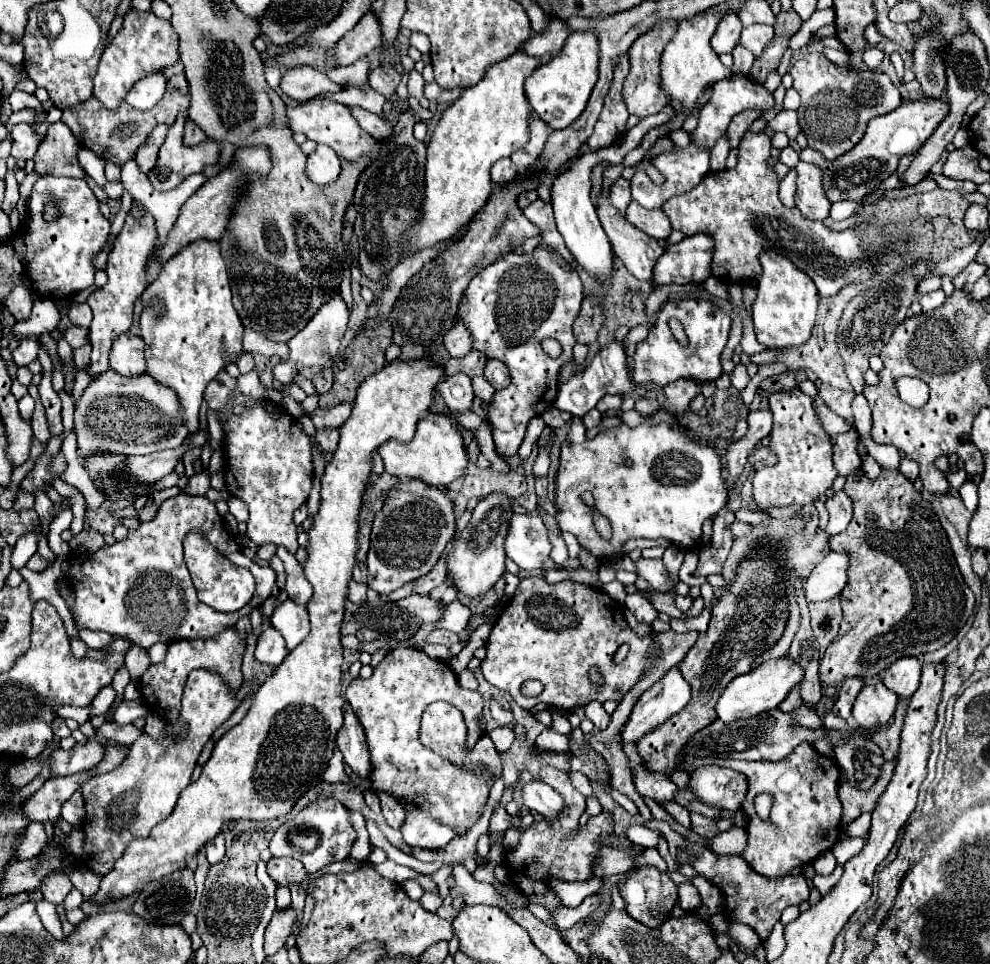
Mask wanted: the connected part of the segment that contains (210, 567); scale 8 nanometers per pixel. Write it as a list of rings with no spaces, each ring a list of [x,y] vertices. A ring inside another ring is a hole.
[[[191,530],[183,538],[183,546],[185,546],[187,568],[191,572],[191,578],[193,578],[193,584],[197,588],[199,600],[203,604],[207,604],[215,610],[221,610],[221,612],[235,612],[235,610],[241,610],[251,600],[251,596],[255,594],[253,574],[245,568],[235,566],[223,554],[219,554],[217,548],[213,548],[213,544],[209,544],[209,540],[203,536],[203,532]]]

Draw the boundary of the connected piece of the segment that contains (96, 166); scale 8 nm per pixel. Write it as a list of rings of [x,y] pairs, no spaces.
[[[81,148],[79,150],[79,162],[81,162],[81,166],[83,166],[83,170],[87,172],[87,176],[91,176],[101,188],[105,186],[105,174],[103,174],[103,166],[105,166],[105,162],[93,152],[93,150],[89,150],[89,148]]]

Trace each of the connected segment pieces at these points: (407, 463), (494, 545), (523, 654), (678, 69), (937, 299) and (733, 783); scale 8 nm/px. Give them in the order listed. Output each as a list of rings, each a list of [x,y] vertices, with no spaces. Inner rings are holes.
[[[431,412],[423,420],[419,420],[415,438],[411,442],[407,442],[407,444],[385,442],[385,446],[381,446],[381,450],[379,450],[379,454],[381,454],[381,458],[385,462],[385,470],[389,474],[395,474],[401,480],[421,478],[423,482],[429,482],[435,488],[445,488],[453,480],[463,478],[467,472],[467,466],[469,466],[467,448],[463,444],[463,436],[461,436],[461,430],[457,428],[455,420],[451,416],[431,414]]]
[[[493,492],[485,496],[473,510],[473,518],[469,526],[455,540],[453,550],[447,558],[447,570],[451,574],[453,584],[465,596],[485,594],[505,572],[505,536],[509,530],[509,520],[513,516],[511,498],[501,492]]]
[[[525,578],[519,582],[513,598],[493,624],[485,650],[487,656],[481,662],[481,670],[489,684],[509,692],[521,708],[531,710],[537,698],[523,696],[521,686],[525,680],[539,680],[545,686],[539,702],[565,712],[589,700],[619,702],[637,678],[641,678],[649,656],[655,654],[653,634],[639,638],[627,626],[623,608],[607,592],[569,580],[547,584],[543,578]],[[625,642],[631,646],[629,656],[621,664],[615,664],[613,654]],[[591,668],[597,668],[603,676],[601,686],[591,682]]]
[[[707,10],[705,14],[697,14],[691,20],[679,22],[677,26],[677,34],[669,40],[663,58],[661,58],[661,90],[665,94],[669,94],[669,104],[673,108],[673,118],[675,116],[691,116],[697,110],[697,102],[703,96],[703,92],[709,88],[709,84],[729,78],[731,70],[725,68],[719,60],[717,54],[713,54],[713,48],[709,44],[717,22],[719,22],[719,14],[715,14],[713,10]]]
[[[935,290],[929,294],[919,294],[919,304],[923,308],[923,312],[931,312],[935,308],[939,308],[945,302],[945,294],[943,290]]]
[[[701,766],[689,776],[687,788],[709,806],[737,812],[747,794],[747,778],[729,768]]]

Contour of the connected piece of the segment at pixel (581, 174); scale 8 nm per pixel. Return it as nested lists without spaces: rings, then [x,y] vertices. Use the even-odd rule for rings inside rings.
[[[665,108],[663,112],[655,114],[655,116],[647,116],[643,118],[635,128],[631,128],[627,132],[627,140],[621,140],[621,144],[613,144],[605,150],[597,150],[597,154],[593,152],[585,152],[585,154],[579,154],[575,156],[569,166],[559,172],[553,180],[553,186],[551,186],[551,204],[553,204],[553,212],[555,212],[555,222],[557,222],[557,228],[561,232],[561,236],[565,238],[565,244],[567,248],[571,250],[571,254],[575,256],[575,260],[587,270],[587,272],[593,272],[599,280],[607,282],[611,272],[613,272],[613,252],[611,252],[611,242],[607,240],[607,234],[597,218],[597,212],[595,212],[595,206],[591,202],[591,180],[589,180],[589,174],[591,174],[591,168],[599,162],[605,162],[607,158],[611,158],[613,164],[621,164],[625,154],[631,152],[633,148],[637,148],[641,144],[641,140],[645,138],[645,134],[663,124],[667,118],[671,116],[669,108]]]

